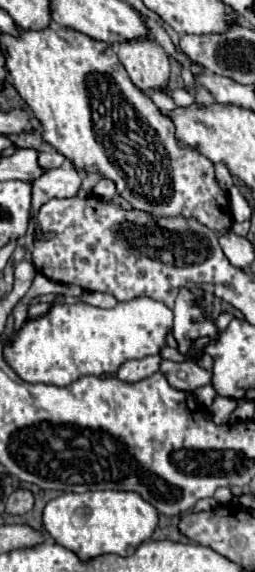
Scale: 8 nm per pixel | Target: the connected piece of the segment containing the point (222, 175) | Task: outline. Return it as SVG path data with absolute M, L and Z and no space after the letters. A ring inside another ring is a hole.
M225 165L215 167L215 181L219 181L219 185L223 185L223 189L227 189L227 193L229 193L229 189L233 185L233 179L231 179L231 173L227 171Z

